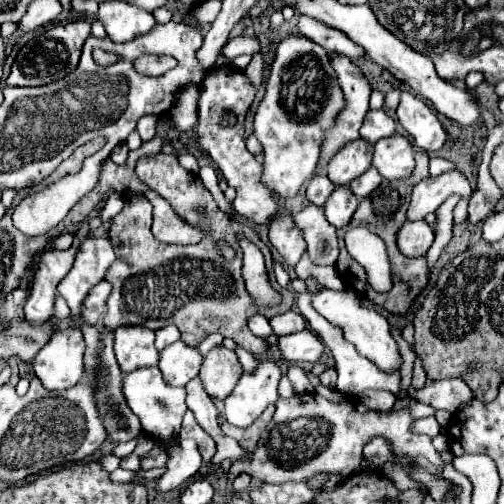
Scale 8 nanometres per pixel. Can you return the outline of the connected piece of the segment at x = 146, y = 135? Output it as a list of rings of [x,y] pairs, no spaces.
[[[141,116],[139,122],[137,122],[137,132],[141,134],[143,142],[151,140],[155,136],[155,130],[157,130],[157,118],[155,116]]]

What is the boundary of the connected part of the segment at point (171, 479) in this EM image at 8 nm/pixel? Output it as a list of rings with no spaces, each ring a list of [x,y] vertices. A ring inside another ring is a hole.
[[[177,440],[169,448],[167,472],[157,480],[157,490],[177,488],[193,478],[193,474],[201,468],[201,454],[193,440]]]

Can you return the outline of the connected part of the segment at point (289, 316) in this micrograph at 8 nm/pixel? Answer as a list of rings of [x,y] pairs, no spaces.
[[[291,310],[291,312],[285,312],[285,314],[279,314],[275,318],[269,320],[271,322],[271,328],[277,336],[285,336],[285,334],[293,334],[293,332],[299,332],[305,328],[305,318]]]

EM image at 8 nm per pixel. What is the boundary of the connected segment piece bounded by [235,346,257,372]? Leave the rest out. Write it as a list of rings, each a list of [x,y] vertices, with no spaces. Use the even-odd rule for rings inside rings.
[[[237,346],[237,358],[239,358],[239,362],[241,362],[241,366],[243,366],[243,370],[245,372],[251,372],[251,368],[255,368],[257,366],[257,362],[255,362],[255,356],[251,356],[247,350],[243,350],[241,346]]]

